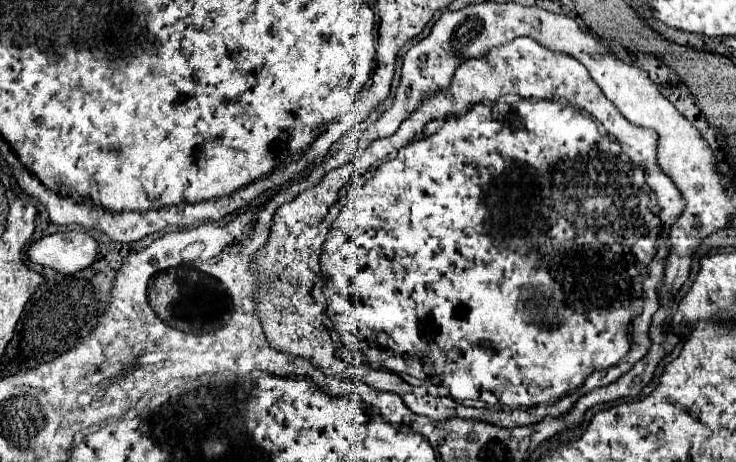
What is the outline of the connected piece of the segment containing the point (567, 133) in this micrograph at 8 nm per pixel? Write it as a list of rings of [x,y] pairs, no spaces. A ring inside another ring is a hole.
[[[517,37],[515,41],[511,41],[503,47],[495,47],[491,51],[487,51],[487,55],[481,57],[481,59],[469,59],[469,61],[461,63],[459,69],[455,71],[449,93],[441,91],[441,93],[435,93],[435,95],[427,97],[423,101],[423,105],[413,113],[413,117],[403,121],[403,125],[399,127],[399,131],[395,135],[377,141],[379,166],[374,172],[369,174],[366,172],[360,179],[351,180],[360,181],[363,187],[353,185],[349,189],[347,203],[341,207],[341,213],[335,221],[325,220],[329,207],[337,201],[337,193],[331,193],[331,173],[327,173],[321,179],[321,183],[317,183],[315,187],[299,193],[293,201],[289,201],[289,203],[285,203],[277,209],[277,213],[273,217],[271,237],[269,237],[267,245],[259,251],[259,255],[255,257],[255,263],[253,263],[255,269],[265,273],[263,287],[255,295],[255,301],[259,303],[257,315],[263,321],[265,337],[267,337],[267,341],[273,349],[305,357],[305,359],[313,361],[317,367],[321,367],[323,373],[327,373],[331,377],[341,377],[341,379],[349,377],[349,379],[355,379],[355,381],[363,381],[363,383],[367,383],[369,387],[373,387],[377,391],[397,393],[397,395],[403,397],[405,405],[413,413],[425,415],[425,417],[431,417],[431,419],[443,421],[443,419],[451,419],[451,417],[463,417],[463,419],[487,421],[487,423],[493,423],[493,425],[499,425],[499,427],[517,427],[517,425],[537,423],[547,415],[559,417],[559,415],[567,413],[573,407],[573,403],[579,399],[579,393],[571,393],[571,395],[565,395],[565,393],[579,387],[593,371],[617,365],[621,361],[621,357],[625,357],[625,353],[629,351],[629,325],[635,317],[629,311],[629,301],[633,297],[641,295],[641,283],[645,281],[645,269],[647,269],[651,257],[655,255],[655,239],[657,239],[657,233],[661,231],[659,209],[661,209],[663,223],[667,227],[683,211],[683,197],[679,201],[679,191],[677,191],[675,183],[671,183],[669,177],[663,175],[663,171],[657,165],[655,155],[657,155],[657,133],[653,129],[643,129],[643,127],[631,125],[617,111],[617,107],[603,95],[603,91],[595,85],[595,81],[589,77],[589,71],[577,59],[573,59],[571,55],[551,51],[551,49],[539,45],[537,41],[533,41],[531,37]],[[505,93],[515,93],[523,99],[545,99],[545,101],[519,101],[515,105],[497,103],[493,107],[483,105],[483,101],[495,101],[495,99],[503,97]],[[557,101],[565,101],[571,107],[563,107]],[[573,107],[579,107],[581,111],[589,113],[595,121],[603,123],[603,127],[609,131],[609,135],[613,135],[621,145],[625,143],[631,149],[635,149],[637,153],[641,153],[641,167],[645,169],[645,173],[643,173],[643,169],[635,169],[631,165],[629,157],[625,157],[621,153],[619,143],[615,143],[609,135],[599,133],[593,119],[589,119],[587,115],[581,115]],[[443,117],[449,117],[449,119],[445,121],[445,125],[435,135],[425,137],[421,141],[413,141],[413,143],[407,145],[407,141],[411,141],[411,137],[415,137],[415,133],[419,133],[419,129],[425,131],[425,125],[429,121],[443,119]],[[391,149],[399,149],[397,157],[389,161],[383,161],[383,157],[387,157],[387,153],[391,153]],[[322,245],[323,275],[319,264]],[[327,315],[333,321],[337,333],[341,335],[341,343],[345,347],[349,347],[355,353],[365,355],[369,361],[381,363],[389,371],[371,369],[369,365],[363,365],[357,359],[347,359],[347,357],[341,359],[337,355],[337,349],[335,349],[333,341],[331,341],[331,329],[329,329],[331,323],[327,321]],[[397,373],[409,373],[417,379],[427,379],[435,385],[441,383],[441,385],[449,387],[453,399],[451,397],[433,397],[433,395],[427,393],[425,387],[413,387],[413,385],[405,383]],[[463,399],[481,399],[489,405],[507,405],[507,407],[525,405],[527,409],[509,409],[509,411],[507,409],[493,411],[489,407],[475,409],[475,407],[465,407],[465,405],[457,403],[457,401],[463,401]]]

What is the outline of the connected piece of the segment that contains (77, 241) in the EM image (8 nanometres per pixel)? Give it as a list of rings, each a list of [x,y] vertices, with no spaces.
[[[65,231],[47,235],[27,251],[33,263],[51,267],[59,273],[73,275],[97,259],[99,243],[83,231]]]

